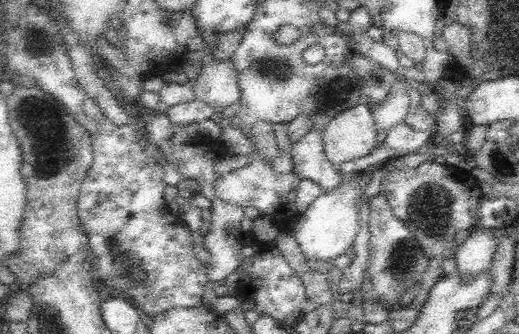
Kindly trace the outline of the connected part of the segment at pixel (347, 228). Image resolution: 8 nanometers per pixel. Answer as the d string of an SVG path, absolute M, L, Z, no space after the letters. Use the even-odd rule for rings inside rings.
M345 181L330 192L317 196L292 228L299 248L308 259L334 260L350 250L360 230L360 189L356 181Z

